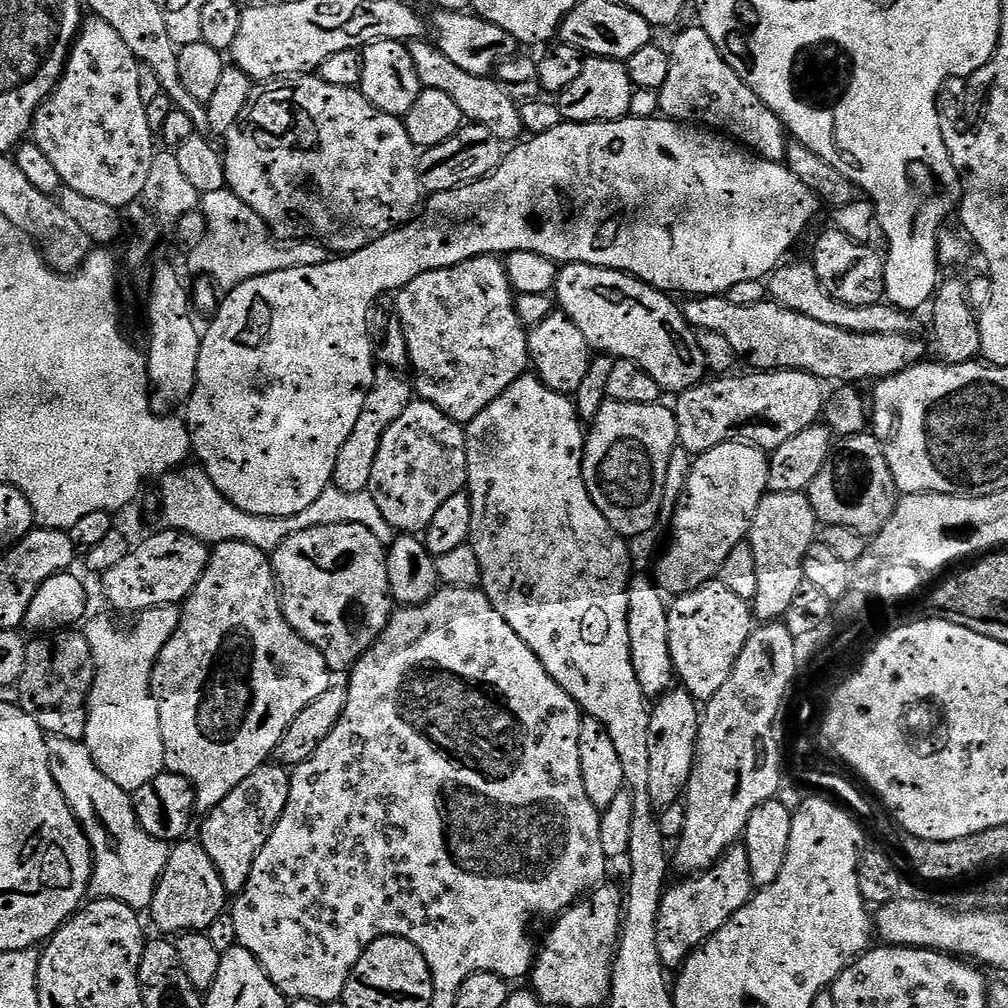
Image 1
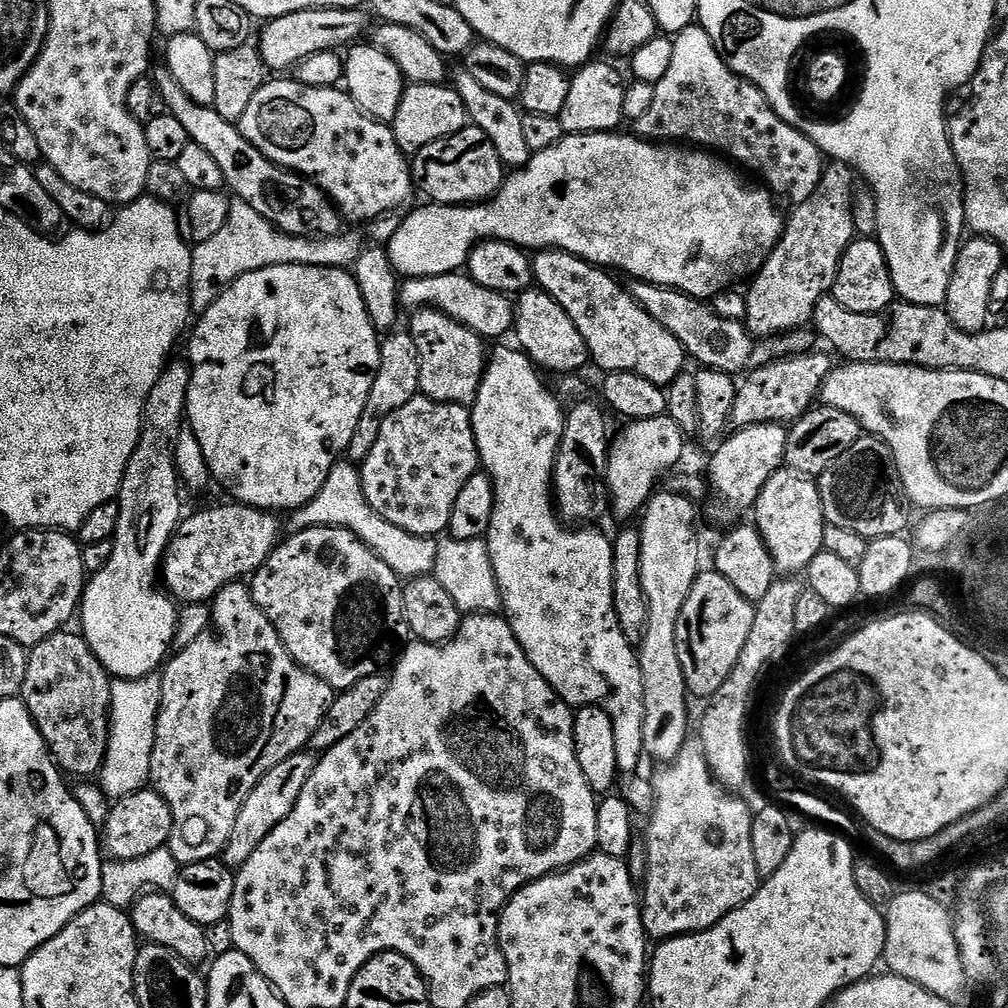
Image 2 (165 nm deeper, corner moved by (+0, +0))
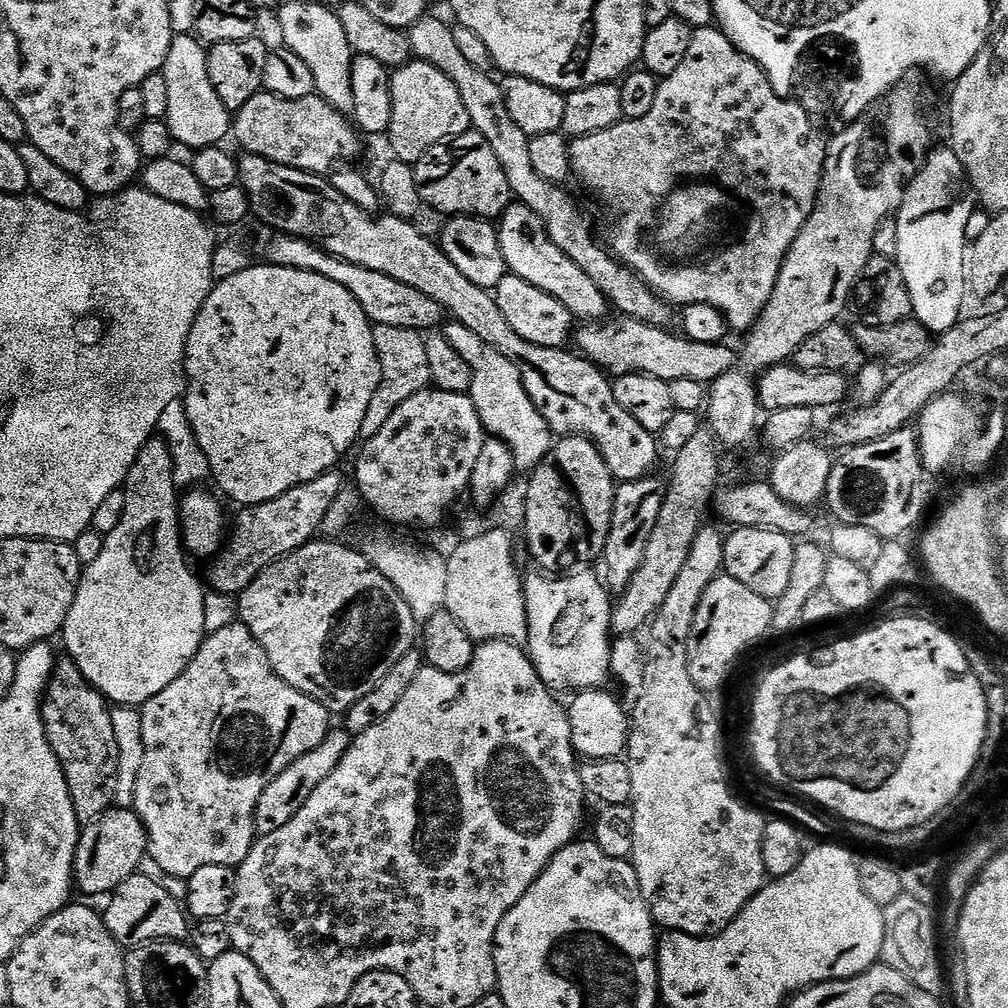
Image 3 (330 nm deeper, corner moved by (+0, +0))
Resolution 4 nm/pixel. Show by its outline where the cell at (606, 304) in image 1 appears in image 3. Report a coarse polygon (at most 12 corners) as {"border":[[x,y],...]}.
{"border":[[534,210],[499,217],[511,275],[558,298],[577,321],[600,322],[608,301],[550,242]]}

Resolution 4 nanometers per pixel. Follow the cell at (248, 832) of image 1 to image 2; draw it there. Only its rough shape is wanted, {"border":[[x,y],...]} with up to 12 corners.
{"border":[[311,751],[274,766],[250,790],[224,846],[238,870],[294,810],[316,765]]}

